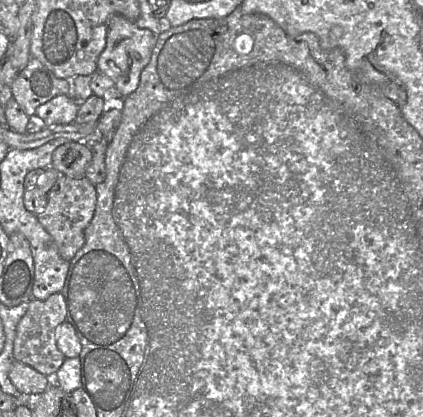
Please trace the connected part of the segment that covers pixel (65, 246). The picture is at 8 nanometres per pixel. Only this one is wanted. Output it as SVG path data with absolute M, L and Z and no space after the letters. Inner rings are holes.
M66 177L63 187L55 196L48 198L44 210L36 215L57 244L59 255L68 262L85 243L85 229L93 218L96 201L95 186L87 177Z

